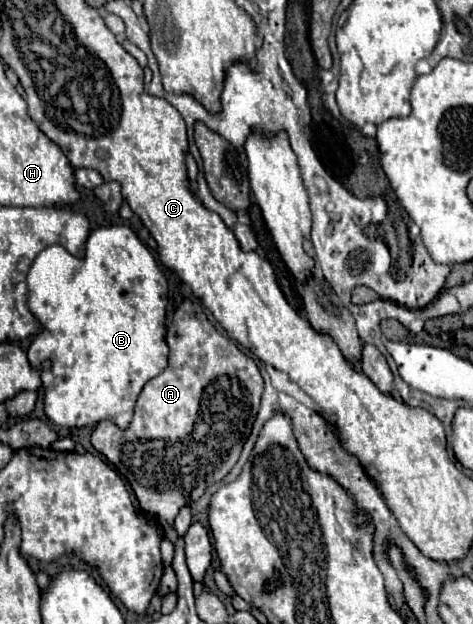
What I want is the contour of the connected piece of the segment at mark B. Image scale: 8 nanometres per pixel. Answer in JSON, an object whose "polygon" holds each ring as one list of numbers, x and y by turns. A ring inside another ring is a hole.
{"polygon":[[129,226,93,230,87,236,83,258,69,254,61,244,51,244,35,258,27,274,27,306,43,326,29,344,27,358,41,372,45,416,63,428,85,428,109,420,125,430,131,424,141,388,169,366,169,346,165,342,167,280,153,254],[45,360,51,362,49,370,41,370]]}

